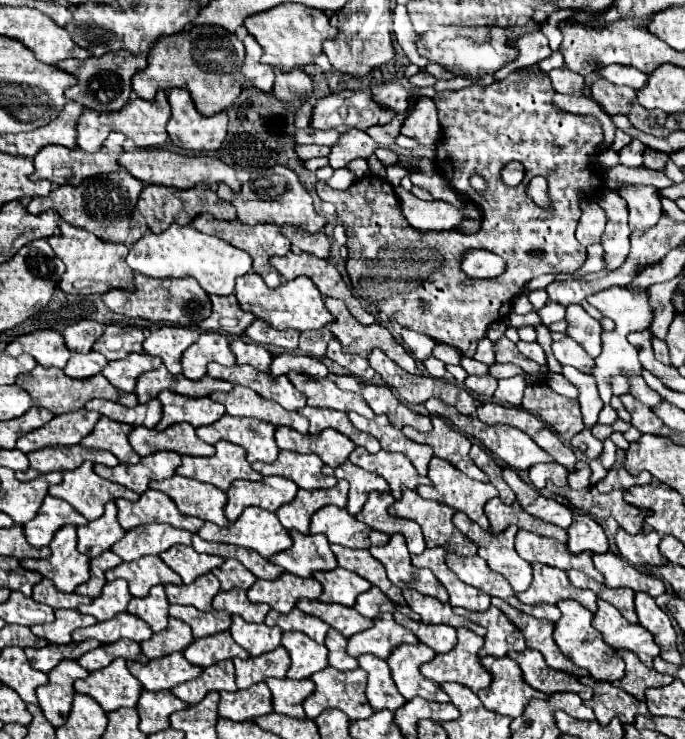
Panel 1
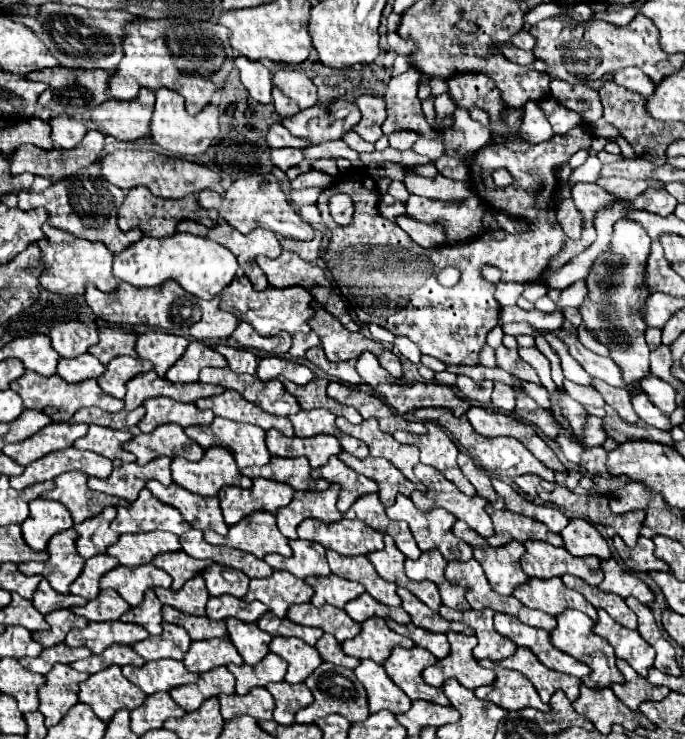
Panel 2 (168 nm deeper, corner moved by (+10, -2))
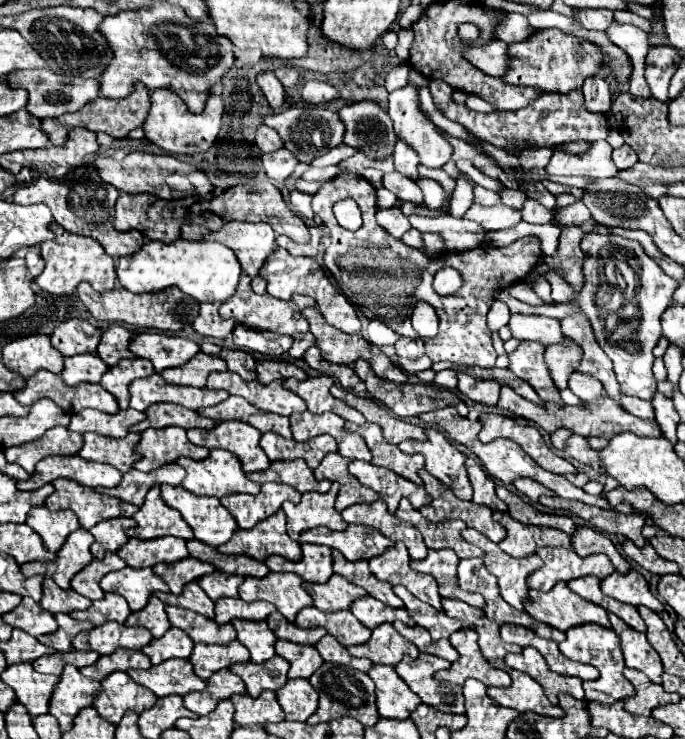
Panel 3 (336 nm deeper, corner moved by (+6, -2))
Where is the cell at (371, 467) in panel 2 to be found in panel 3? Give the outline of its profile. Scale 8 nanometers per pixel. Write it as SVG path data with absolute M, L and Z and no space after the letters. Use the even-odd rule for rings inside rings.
M352 462L350 474L354 478L358 478L360 484L372 488L388 504L390 514L396 512L398 502L402 498L408 498L416 510L420 510L422 506L428 506L432 502L422 486L418 486L410 480L404 480L402 476L396 476L394 472L388 472L386 468L374 466L370 462Z

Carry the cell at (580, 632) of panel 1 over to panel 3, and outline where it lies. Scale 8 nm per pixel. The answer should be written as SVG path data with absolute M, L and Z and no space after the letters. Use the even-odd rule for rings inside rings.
M584 624L580 628L570 628L566 632L566 640L560 644L560 650L562 650L562 654L566 658L576 660L576 662L584 662L584 664L592 664L592 666L596 666L600 670L600 678L598 680L584 682L584 690L586 690L586 700L588 702L614 704L618 700L634 696L632 682L622 674L624 658L622 658L622 650L620 650L620 640L610 628L600 628L596 624L588 624L588 626Z

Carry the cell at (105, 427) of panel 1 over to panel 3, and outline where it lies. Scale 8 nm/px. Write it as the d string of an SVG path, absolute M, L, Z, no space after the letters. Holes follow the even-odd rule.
M84 434L84 446L78 454L92 462L110 464L124 474L132 468L136 460L140 460L140 454L136 452L138 440L140 440L140 434L128 434L120 440L112 440L96 434Z

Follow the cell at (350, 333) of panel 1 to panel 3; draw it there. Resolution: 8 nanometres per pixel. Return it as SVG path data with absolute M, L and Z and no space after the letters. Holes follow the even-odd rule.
M306 308L304 314L306 314L308 322L310 322L310 332L312 332L314 338L316 338L316 344L318 344L318 348L320 348L320 354L324 356L326 362L330 362L330 364L346 364L346 366L350 366L350 364L354 364L358 358L362 358L362 360L366 360L366 362L372 366L372 370L374 370L374 374L376 374L378 378L382 378L382 380L390 380L390 382L396 382L396 384L404 384L404 382L408 382L408 374L406 374L400 366L394 366L394 364L388 360L386 354L382 354L374 344L366 342L360 334L352 336L352 334L344 334L344 332L332 328L330 324L326 324L324 316L320 316L320 310L318 310L318 308Z

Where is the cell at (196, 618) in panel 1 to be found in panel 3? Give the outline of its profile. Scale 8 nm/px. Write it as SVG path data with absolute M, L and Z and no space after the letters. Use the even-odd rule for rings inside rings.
M166 606L166 614L168 614L170 624L184 630L194 642L228 644L228 642L236 640L236 630L232 624L222 626L196 612L188 612L184 608L172 608L172 606ZM216 638L220 638L220 640L216 640Z

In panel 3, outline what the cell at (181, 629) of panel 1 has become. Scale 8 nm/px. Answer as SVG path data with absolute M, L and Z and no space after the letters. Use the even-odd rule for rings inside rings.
M170 628L162 638L154 638L142 652L150 658L152 664L160 664L170 658L190 658L194 648L192 638L180 628Z

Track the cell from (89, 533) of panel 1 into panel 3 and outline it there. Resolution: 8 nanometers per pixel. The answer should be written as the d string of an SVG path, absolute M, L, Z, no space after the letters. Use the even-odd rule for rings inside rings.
M114 518L114 520L106 520L96 524L90 532L96 538L96 542L92 544L92 554L96 560L102 560L106 552L116 552L118 548L122 548L128 542L126 530L134 526L132 518Z

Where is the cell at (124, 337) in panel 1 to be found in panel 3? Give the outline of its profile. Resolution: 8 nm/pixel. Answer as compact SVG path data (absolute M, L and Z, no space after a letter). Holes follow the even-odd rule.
M112 324L108 330L104 330L102 340L100 340L100 348L98 348L98 356L108 364L114 366L118 364L122 358L134 358L132 352L128 350L130 344L130 332L118 324Z

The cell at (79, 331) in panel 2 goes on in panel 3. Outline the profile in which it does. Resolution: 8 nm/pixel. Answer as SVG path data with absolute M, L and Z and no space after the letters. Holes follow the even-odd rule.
M66 320L52 332L52 346L62 356L94 354L100 344L100 330L86 320Z

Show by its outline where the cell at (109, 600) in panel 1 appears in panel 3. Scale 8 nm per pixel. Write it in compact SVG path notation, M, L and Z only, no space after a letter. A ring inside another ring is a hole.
M104 594L102 600L96 600L92 602L92 606L84 612L74 612L72 616L76 620L88 620L90 624L94 626L100 626L104 622L118 622L118 624L124 624L126 618L130 614L130 608L128 604L124 602L122 596L116 596L116 594Z

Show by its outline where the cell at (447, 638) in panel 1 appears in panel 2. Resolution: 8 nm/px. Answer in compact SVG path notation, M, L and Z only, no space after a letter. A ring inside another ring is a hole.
M388 618L386 624L388 624L394 632L398 632L398 634L402 634L402 636L408 636L408 638L412 638L418 646L430 650L436 658L444 658L444 656L450 652L450 644L448 644L446 634L436 634L436 632L418 628L418 626L414 626L414 624L398 624L398 622L394 622L392 618Z

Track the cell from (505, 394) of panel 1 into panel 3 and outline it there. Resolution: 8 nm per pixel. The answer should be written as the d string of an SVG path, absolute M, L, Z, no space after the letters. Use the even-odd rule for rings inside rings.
M502 386L496 406L502 408L502 410L510 410L518 418L534 422L536 426L540 426L548 434L552 434L560 428L566 428L566 430L570 430L574 434L580 434L580 436L586 436L586 438L588 436L604 436L606 438L608 434L602 432L602 424L612 424L612 434L618 434L620 430L628 430L628 432L634 432L638 436L662 436L662 432L660 432L660 428L656 428L654 420L640 420L632 414L620 414L620 404L616 404L608 396L602 396L602 398L592 400L592 402L580 402L578 406L566 406L566 404L560 406L556 402L546 402L546 400L540 400L540 402L526 400L526 398L518 396L510 386Z

